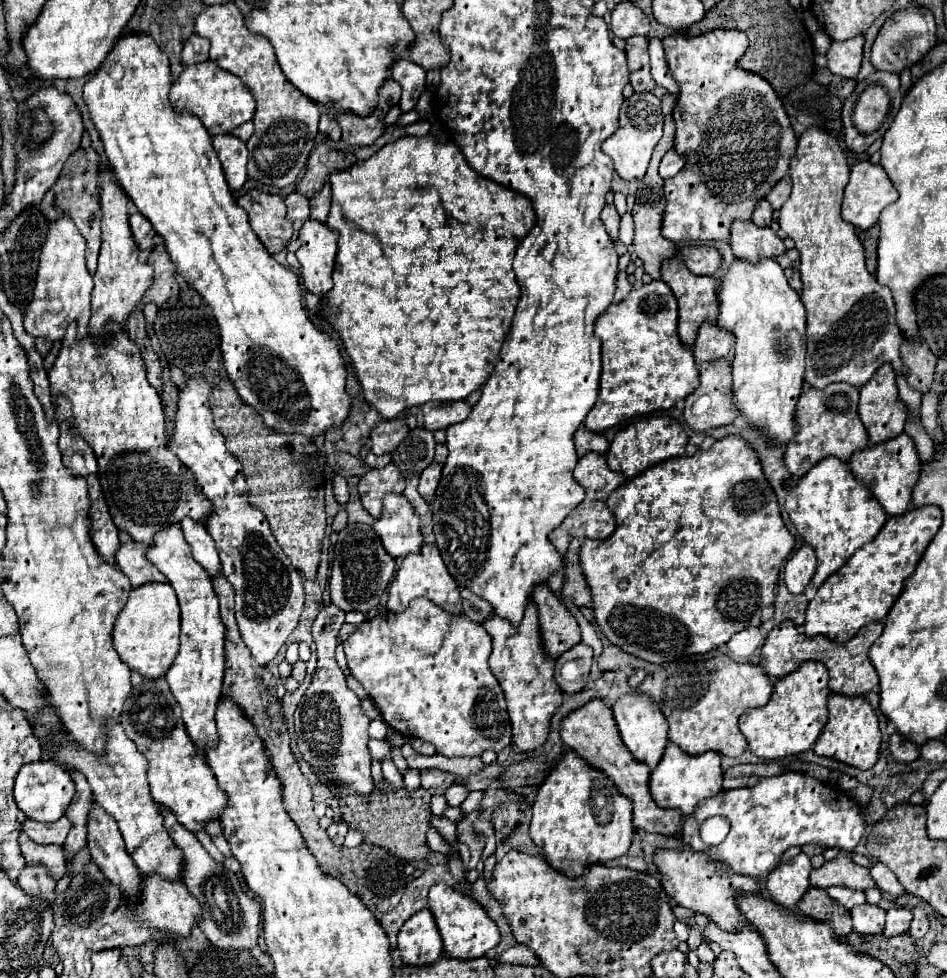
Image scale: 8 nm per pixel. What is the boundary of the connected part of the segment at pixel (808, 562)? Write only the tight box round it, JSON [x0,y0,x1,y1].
[785,544,817,594]

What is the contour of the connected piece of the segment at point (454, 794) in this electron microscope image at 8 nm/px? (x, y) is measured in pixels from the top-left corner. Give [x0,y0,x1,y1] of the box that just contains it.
[445,784,469,806]

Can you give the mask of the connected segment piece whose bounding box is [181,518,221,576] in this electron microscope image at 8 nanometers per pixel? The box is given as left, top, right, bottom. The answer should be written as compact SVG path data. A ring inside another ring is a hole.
M183 518L181 528L183 528L187 544L191 546L193 558L209 572L209 576L215 576L221 570L221 562L217 556L217 548L213 544L209 532L205 530L205 524L195 522L191 518Z

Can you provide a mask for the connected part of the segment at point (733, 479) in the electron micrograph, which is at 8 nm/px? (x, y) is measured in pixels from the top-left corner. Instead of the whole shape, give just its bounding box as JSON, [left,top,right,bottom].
[581,436,795,664]

